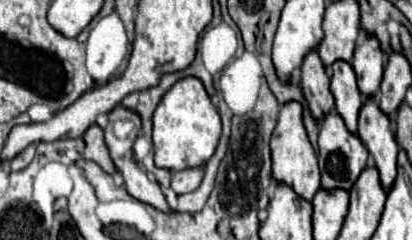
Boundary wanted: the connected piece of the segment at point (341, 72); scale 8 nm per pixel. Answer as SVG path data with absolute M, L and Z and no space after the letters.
M334 61L330 67L330 79L332 79L332 95L336 99L336 113L344 119L346 127L354 133L358 123L358 113L362 107L364 97L360 95L360 89L356 87L356 73L352 71L352 65L348 61Z

